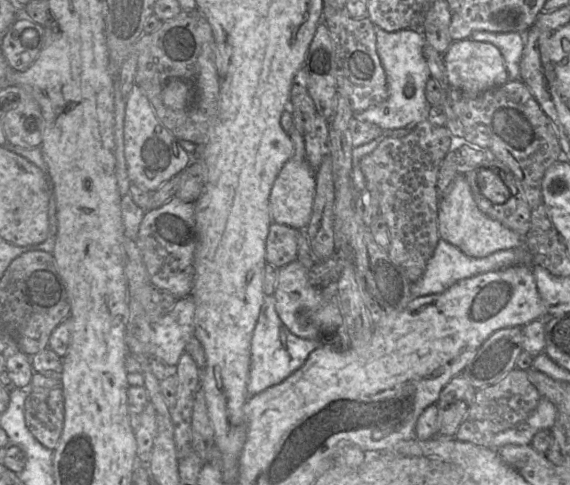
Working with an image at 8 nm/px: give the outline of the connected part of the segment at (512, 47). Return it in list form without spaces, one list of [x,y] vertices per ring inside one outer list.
[[[475,31],[470,39],[488,42],[497,47],[504,58],[509,80],[521,80],[520,62],[527,42],[527,31],[509,33]]]

